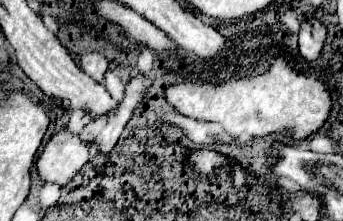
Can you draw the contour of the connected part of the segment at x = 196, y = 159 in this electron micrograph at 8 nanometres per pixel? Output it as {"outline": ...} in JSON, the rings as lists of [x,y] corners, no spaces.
{"outline":[[[200,150],[200,152],[190,152],[188,156],[188,166],[196,168],[200,174],[204,176],[212,176],[214,174],[214,168],[218,166],[224,166],[228,160],[226,156],[218,154],[218,152],[212,152],[212,150]]]}

